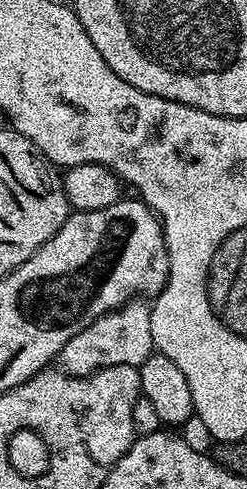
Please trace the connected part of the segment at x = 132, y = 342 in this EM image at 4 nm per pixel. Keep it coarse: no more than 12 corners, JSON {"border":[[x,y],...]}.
{"border":[[134,297],[75,333],[67,375],[140,369],[154,354],[150,304]]}

